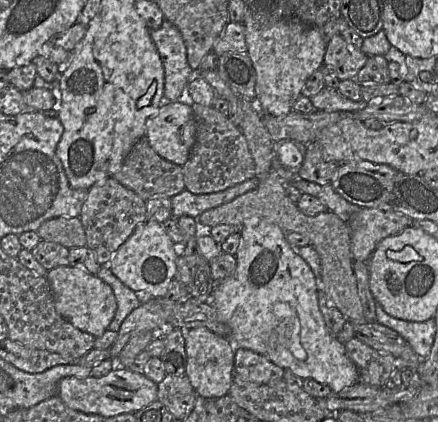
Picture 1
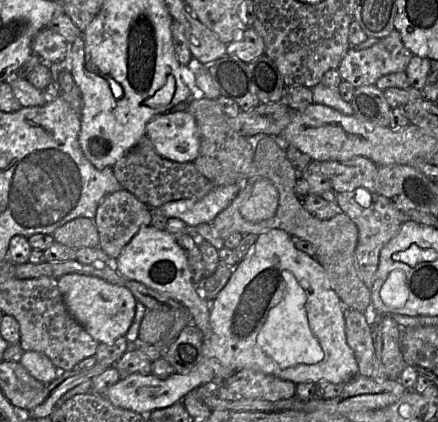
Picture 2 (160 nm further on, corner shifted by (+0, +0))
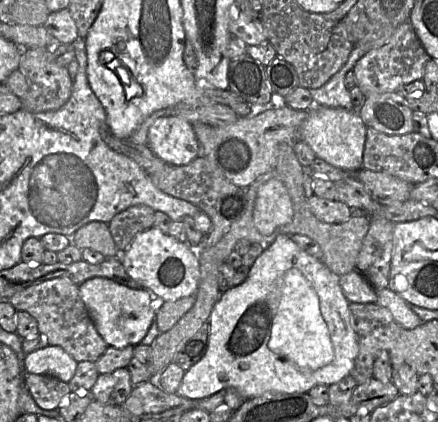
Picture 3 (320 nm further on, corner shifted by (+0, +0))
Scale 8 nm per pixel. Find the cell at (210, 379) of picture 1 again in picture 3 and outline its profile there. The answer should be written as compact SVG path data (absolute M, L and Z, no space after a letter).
M151 227L138 233L128 248L120 253L120 262L127 274L141 288L148 290L163 301L176 301L196 294L200 280L198 259L186 243Z

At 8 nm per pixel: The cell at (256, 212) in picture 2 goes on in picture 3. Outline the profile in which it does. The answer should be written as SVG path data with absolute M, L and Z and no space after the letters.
M272 177L258 191L253 208L253 224L257 231L268 236L293 219L291 198L284 183Z

